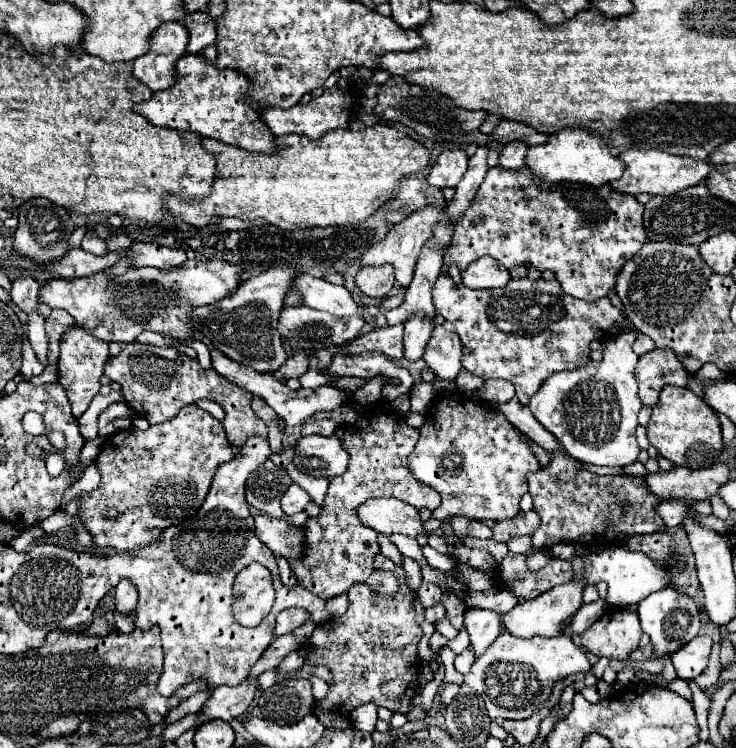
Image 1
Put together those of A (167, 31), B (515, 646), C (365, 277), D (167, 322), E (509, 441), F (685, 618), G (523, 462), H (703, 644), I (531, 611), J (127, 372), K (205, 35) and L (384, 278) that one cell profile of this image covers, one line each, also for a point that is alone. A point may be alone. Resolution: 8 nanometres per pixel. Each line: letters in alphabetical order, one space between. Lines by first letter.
A
B
C L
D
E G
F
H
I
J
K

